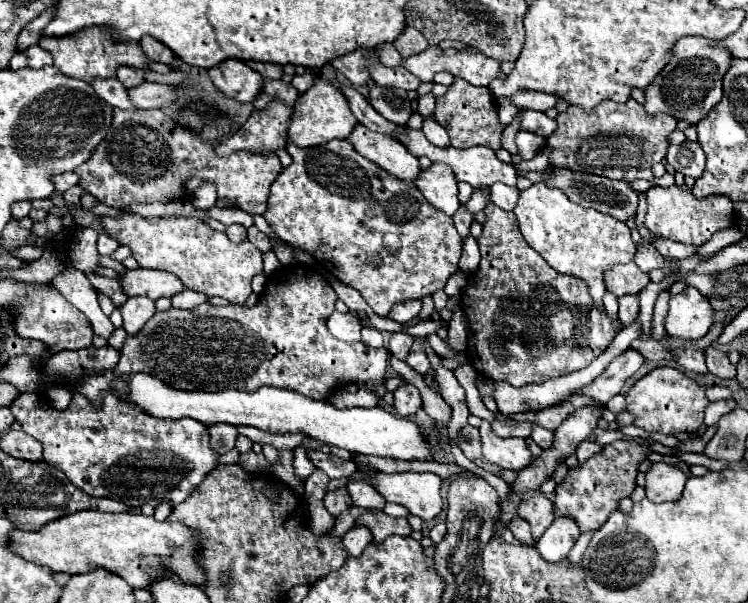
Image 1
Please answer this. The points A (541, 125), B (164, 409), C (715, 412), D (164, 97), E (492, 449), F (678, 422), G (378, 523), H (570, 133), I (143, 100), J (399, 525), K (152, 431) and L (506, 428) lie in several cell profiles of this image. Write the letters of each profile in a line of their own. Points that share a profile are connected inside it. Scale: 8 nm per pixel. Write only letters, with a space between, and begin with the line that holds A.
A
B
C
D I
E
F
G J
H
K
L

